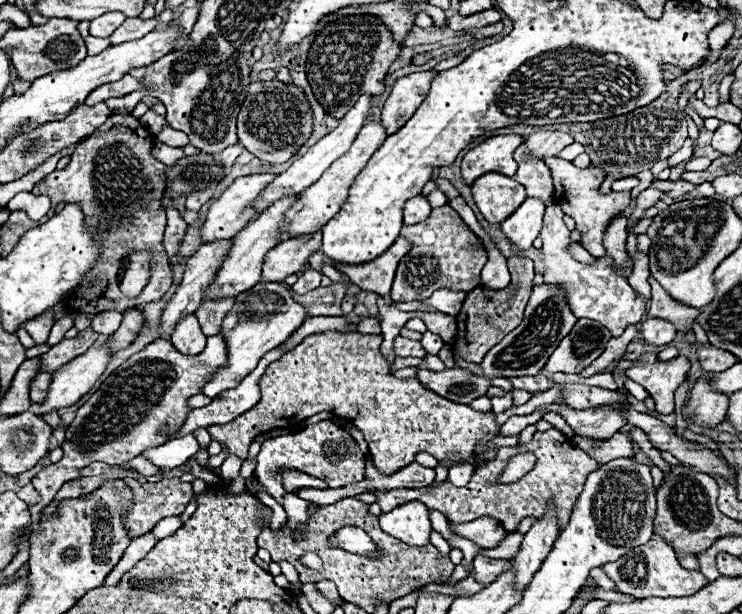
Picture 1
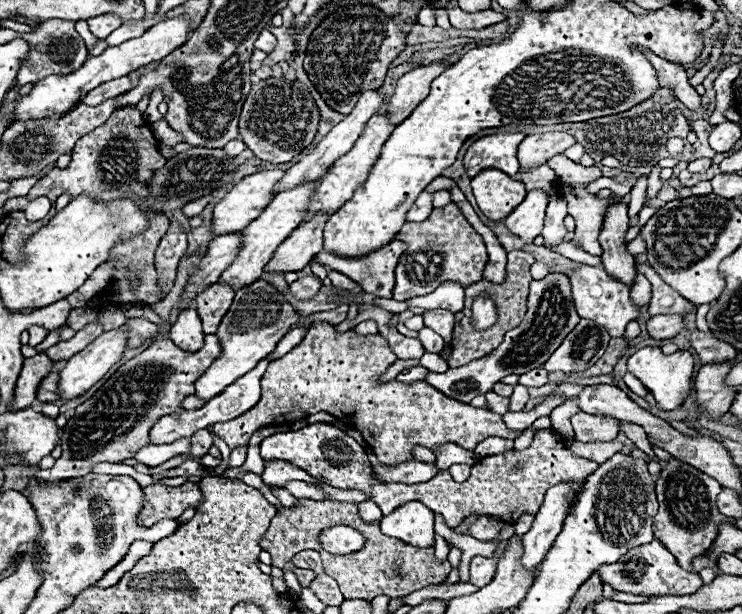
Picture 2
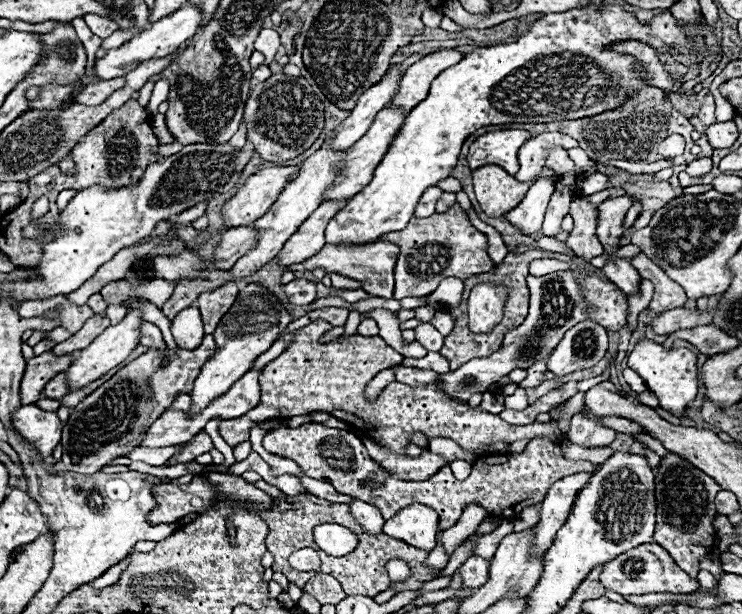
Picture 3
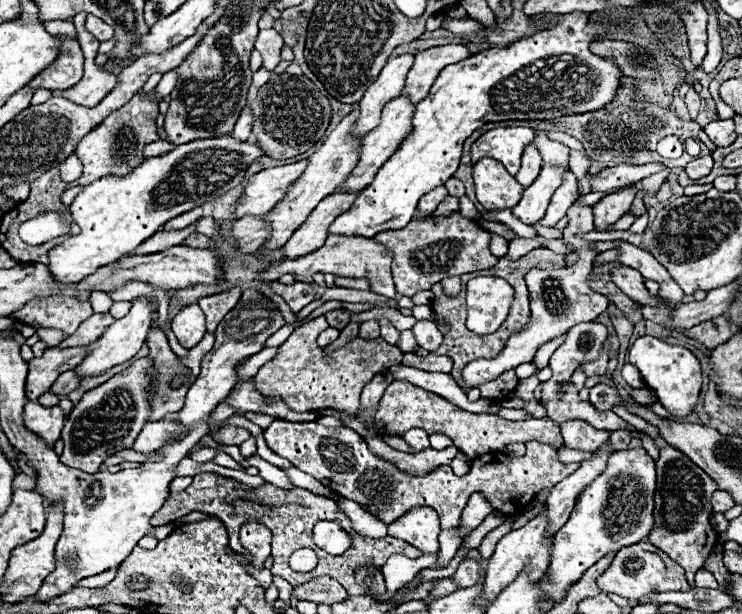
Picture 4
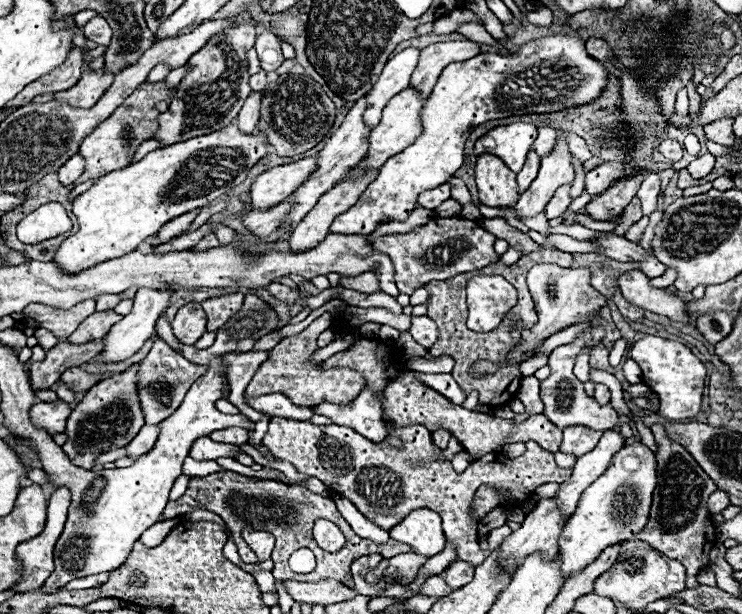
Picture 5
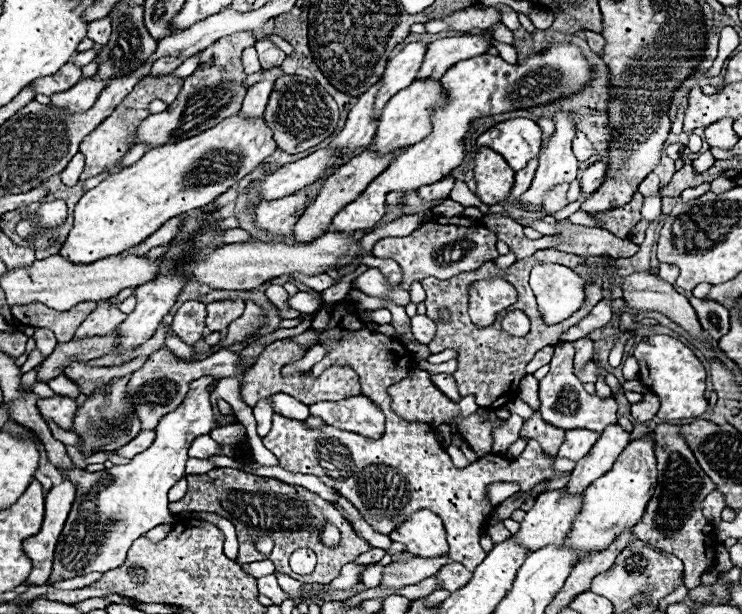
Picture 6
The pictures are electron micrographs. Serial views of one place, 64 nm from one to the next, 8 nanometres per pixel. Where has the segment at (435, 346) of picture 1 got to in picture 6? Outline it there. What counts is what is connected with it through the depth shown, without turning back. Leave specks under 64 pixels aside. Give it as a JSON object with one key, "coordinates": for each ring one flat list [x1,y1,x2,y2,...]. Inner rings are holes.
{"coordinates":[[424,314,412,316,412,334,420,344,430,344,436,334,436,322]]}

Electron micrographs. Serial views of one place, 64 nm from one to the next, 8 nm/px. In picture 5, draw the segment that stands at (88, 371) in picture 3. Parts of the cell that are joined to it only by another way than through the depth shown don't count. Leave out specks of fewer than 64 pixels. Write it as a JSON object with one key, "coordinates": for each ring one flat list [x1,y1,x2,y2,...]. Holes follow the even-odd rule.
{"coordinates":[[140,288,140,290,136,292,136,296,134,296,134,308,132,308,132,312,126,314,120,322,116,322,116,324,108,330,108,334,106,334,106,338,104,338,104,350,102,350,96,358,92,358,92,362,108,362,108,364,110,364,110,362,122,362,122,360,130,358,132,354,136,354,136,352,142,348,142,344,154,334,154,324,156,324,158,316,162,314,162,310,168,308,168,304,170,304,170,294,172,294,172,290]]}

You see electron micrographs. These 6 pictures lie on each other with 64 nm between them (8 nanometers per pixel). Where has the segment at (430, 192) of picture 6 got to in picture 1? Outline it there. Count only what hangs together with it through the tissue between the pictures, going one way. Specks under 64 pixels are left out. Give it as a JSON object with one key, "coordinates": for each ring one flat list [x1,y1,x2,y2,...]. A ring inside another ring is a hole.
{"coordinates":[[416,196,416,198,410,198,406,204,404,204,404,226,410,226,410,224,418,224,422,222,424,218,430,216,430,204,424,196]]}

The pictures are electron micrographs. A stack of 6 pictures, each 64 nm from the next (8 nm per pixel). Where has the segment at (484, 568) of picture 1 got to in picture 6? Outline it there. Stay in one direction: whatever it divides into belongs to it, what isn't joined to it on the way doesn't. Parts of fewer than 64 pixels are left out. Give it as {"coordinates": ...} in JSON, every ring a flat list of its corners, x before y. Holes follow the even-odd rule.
{"coordinates":[[450,562,436,574,436,578,440,580,440,584,446,590,456,592,456,588,462,588,464,584,468,584,468,580,472,578,472,572,466,566,458,564,458,562]]}

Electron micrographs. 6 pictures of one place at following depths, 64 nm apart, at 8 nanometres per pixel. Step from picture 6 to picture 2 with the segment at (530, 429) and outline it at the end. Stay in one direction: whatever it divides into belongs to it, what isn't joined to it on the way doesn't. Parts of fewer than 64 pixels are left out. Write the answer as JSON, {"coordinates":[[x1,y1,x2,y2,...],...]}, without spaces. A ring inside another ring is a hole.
{"coordinates":[[314,324,296,348,268,364,268,370,262,376,260,402,236,420,214,424,212,432,234,450,248,446,250,436,260,428,292,424,310,414,328,412,360,430,366,444,386,466,412,460,414,446,436,450,438,446,452,442,466,450,474,450,490,436,514,440,520,434,508,430,502,416,452,400,442,392,436,392,430,384,404,384,398,380,382,382,380,376,394,364,394,360,394,352,380,334,358,336,354,330,336,332,330,324]]}

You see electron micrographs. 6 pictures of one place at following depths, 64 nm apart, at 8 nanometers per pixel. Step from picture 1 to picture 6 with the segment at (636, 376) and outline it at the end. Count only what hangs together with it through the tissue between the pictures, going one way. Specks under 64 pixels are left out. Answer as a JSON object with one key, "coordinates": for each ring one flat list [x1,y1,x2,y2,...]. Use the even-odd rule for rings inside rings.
{"coordinates":[[648,336,634,346,634,358,640,364,640,380,660,398,658,418,682,420,700,416,708,402,704,398,706,372,694,352,670,336]]}

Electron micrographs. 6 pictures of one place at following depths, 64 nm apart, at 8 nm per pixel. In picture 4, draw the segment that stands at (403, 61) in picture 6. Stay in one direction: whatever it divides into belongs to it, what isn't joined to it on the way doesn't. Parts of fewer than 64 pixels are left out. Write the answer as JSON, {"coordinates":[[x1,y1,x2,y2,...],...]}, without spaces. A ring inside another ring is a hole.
{"coordinates":[[404,54,390,60,384,66,382,74,376,78,376,82,370,84,368,92,364,92,362,100,358,102,358,118,352,130,354,136,364,136,372,128,376,128,384,104,400,96,404,88,404,76,408,74,408,68,412,68,412,60,414,60,412,54]]}

